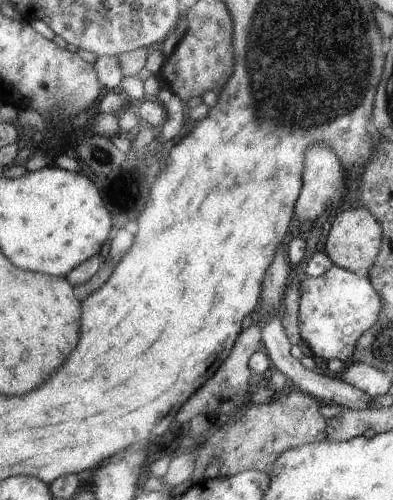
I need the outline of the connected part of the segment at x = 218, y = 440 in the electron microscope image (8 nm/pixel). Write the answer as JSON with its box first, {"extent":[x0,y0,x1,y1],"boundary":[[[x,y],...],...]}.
{"extent":[189,390,326,483],"boundary":[[[288,390],[285,394],[278,393],[268,404],[246,403],[241,409],[241,417],[233,425],[221,420],[219,430],[194,448],[196,458],[189,480],[193,483],[203,481],[204,469],[216,461],[220,464],[221,476],[232,476],[243,470],[259,470],[269,475],[274,461],[285,450],[326,439],[326,419],[319,414],[319,406],[320,402],[313,396]]]}

